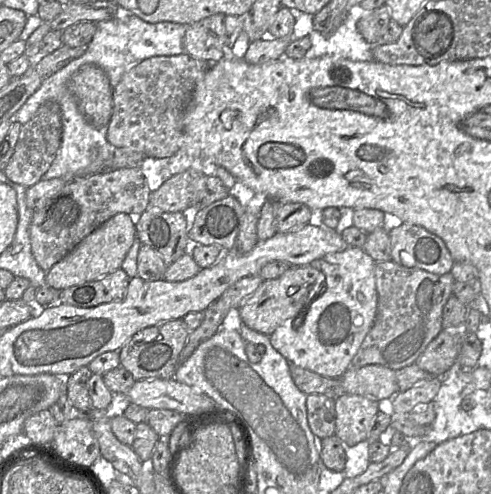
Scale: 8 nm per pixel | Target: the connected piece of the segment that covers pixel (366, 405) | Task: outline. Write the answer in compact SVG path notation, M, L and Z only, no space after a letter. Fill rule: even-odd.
M347 393L335 399L335 435L345 447L367 440L380 404L372 398Z

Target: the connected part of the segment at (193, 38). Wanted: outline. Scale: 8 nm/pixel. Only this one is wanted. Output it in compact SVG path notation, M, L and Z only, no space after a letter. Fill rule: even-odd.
M225 14L211 15L187 25L184 54L208 63L219 62L229 55L242 29L242 17Z

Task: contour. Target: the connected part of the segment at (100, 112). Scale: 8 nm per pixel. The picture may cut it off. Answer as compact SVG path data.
M94 64L83 65L70 79L69 90L86 121L107 128L112 115L113 88L107 74Z

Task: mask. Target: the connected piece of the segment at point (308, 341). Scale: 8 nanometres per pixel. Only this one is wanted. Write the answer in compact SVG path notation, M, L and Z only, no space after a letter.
M348 246L312 263L322 272L320 286L302 314L281 324L269 336L287 361L328 378L341 378L371 329L377 311L376 262L362 247Z

